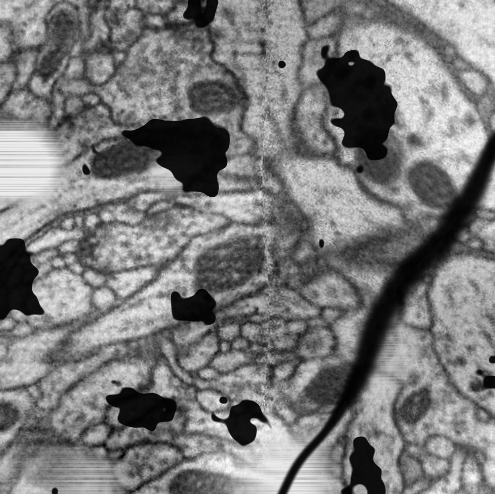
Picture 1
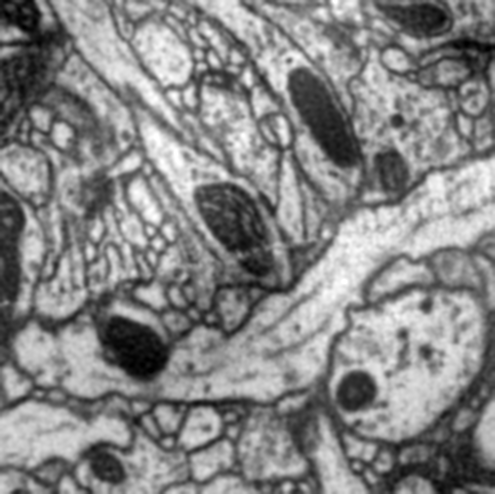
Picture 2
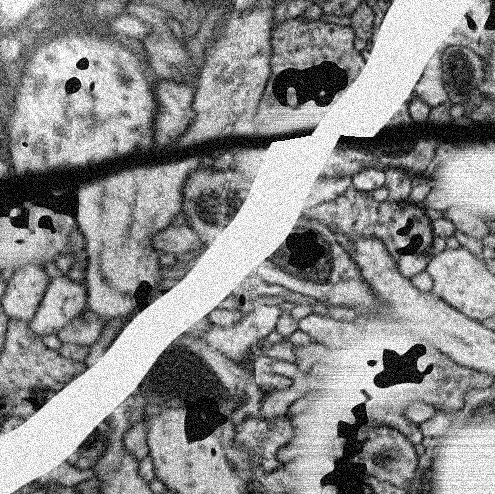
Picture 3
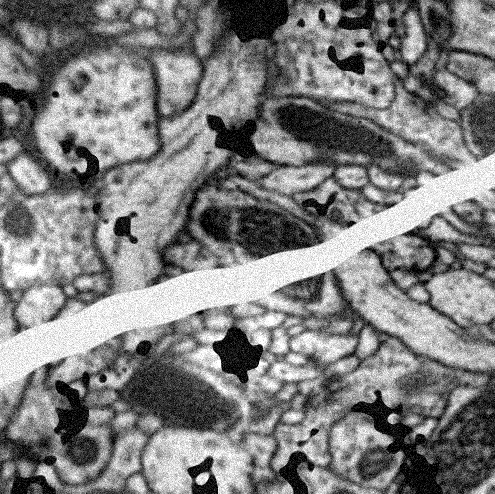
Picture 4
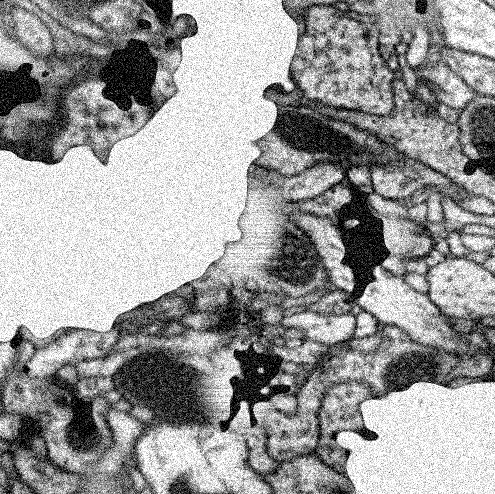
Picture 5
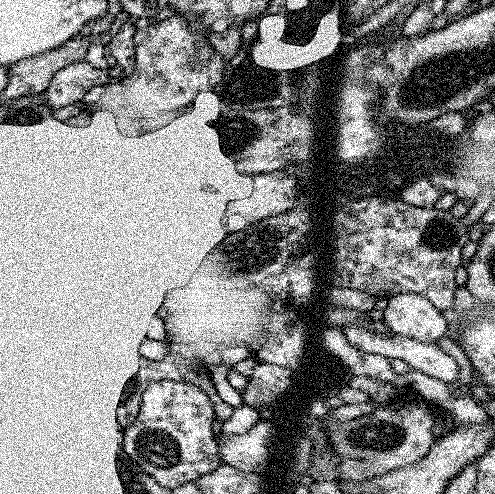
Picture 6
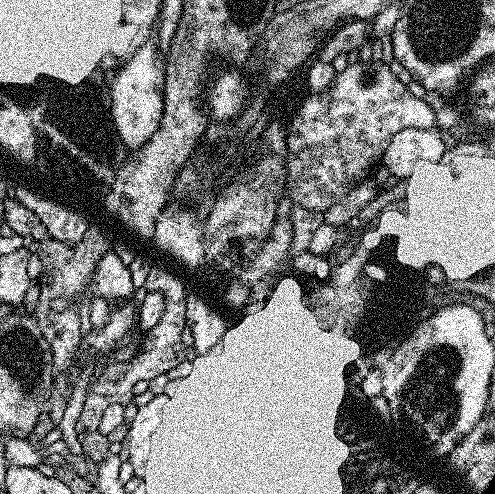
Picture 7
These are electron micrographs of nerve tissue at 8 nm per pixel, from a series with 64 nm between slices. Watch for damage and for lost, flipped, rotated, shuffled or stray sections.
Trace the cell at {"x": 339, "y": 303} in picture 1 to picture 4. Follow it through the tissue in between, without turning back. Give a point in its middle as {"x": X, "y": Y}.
{"x": 197, "y": 260}

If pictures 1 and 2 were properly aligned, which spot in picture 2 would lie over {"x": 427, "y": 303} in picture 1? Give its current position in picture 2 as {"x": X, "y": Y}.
{"x": 214, "y": 471}

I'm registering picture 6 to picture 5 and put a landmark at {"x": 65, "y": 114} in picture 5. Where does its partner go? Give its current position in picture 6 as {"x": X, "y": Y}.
{"x": 391, "y": 108}

